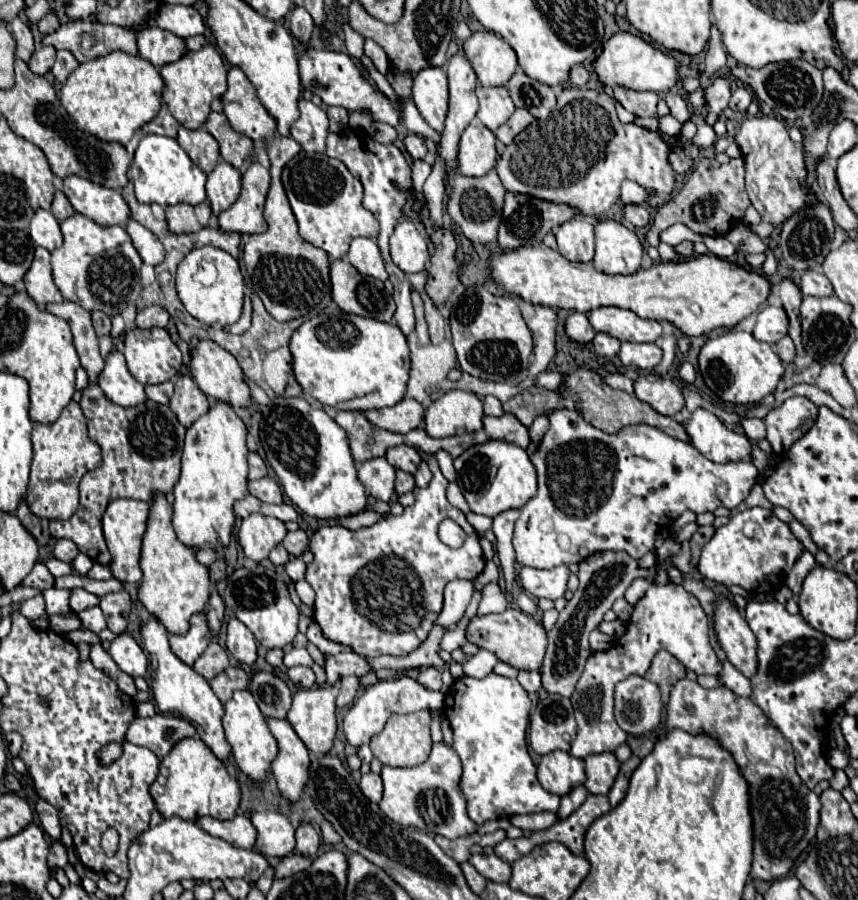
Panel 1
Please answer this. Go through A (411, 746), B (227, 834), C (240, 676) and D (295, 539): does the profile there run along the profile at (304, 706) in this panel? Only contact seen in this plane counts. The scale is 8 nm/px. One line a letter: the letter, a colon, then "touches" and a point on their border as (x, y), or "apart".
A: apart
B: apart
C: apart
D: apart

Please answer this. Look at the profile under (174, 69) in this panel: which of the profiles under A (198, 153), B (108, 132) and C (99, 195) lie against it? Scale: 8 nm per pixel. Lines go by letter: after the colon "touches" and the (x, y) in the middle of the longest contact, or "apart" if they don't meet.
A: touches (191, 129)
B: touches (164, 84)
C: apart

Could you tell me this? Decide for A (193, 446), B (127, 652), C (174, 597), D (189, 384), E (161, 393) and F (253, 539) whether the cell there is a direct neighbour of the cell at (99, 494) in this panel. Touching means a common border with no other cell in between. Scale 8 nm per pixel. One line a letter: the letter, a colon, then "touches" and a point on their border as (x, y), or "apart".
A: touches (180, 462)
B: apart
C: touches (158, 493)
D: touches (176, 417)
E: touches (156, 402)
F: apart

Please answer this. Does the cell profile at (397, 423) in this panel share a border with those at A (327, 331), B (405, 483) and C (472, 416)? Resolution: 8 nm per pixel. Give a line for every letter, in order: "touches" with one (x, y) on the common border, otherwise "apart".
A: touches (384, 407)
B: apart
C: touches (424, 417)

